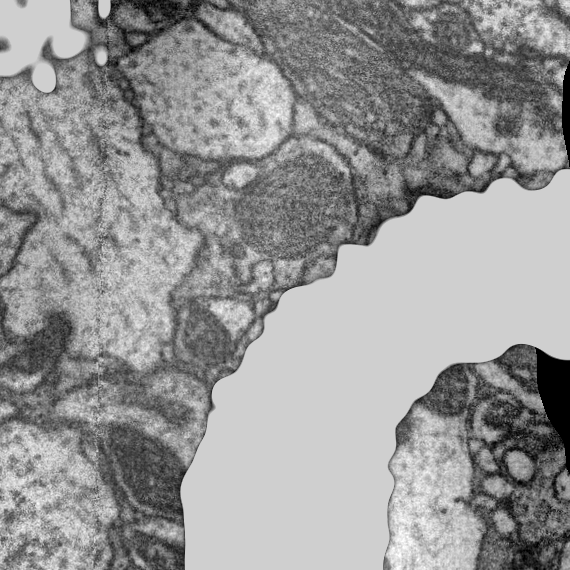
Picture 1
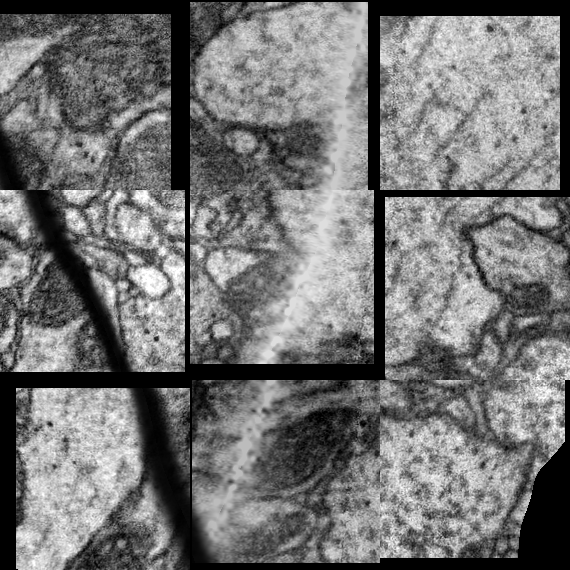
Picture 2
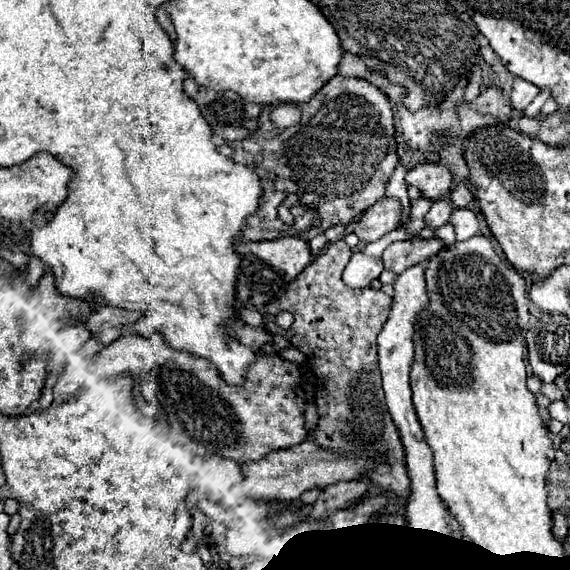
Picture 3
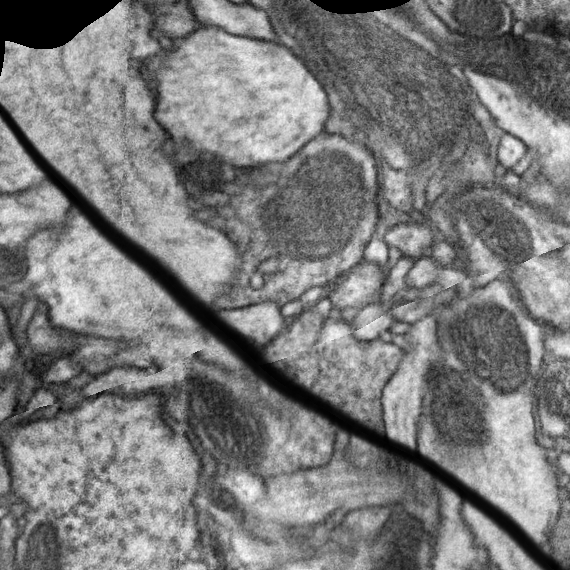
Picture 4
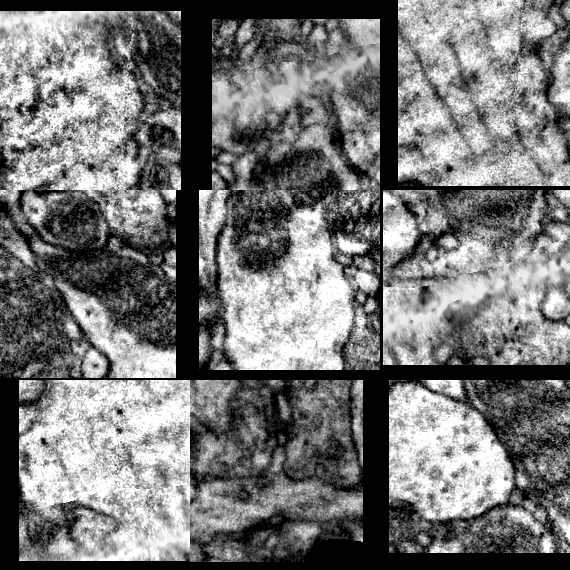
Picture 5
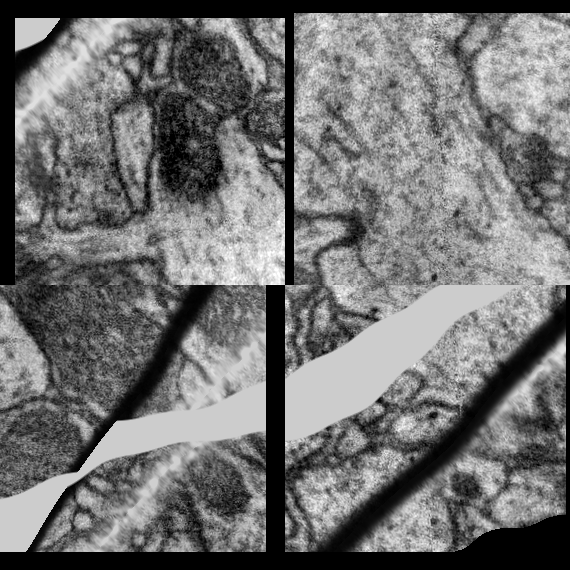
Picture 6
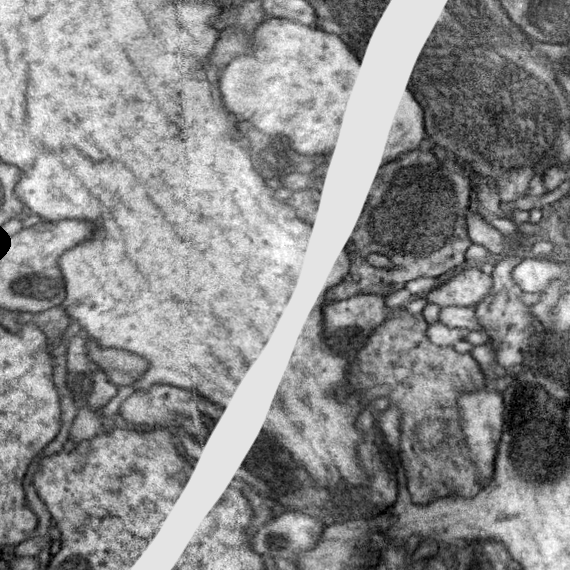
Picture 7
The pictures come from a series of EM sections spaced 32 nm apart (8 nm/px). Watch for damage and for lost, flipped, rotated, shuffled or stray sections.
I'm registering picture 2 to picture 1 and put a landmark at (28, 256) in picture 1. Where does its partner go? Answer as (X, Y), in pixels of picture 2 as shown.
(464, 267)

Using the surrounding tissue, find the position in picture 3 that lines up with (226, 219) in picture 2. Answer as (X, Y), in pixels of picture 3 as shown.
(292, 212)

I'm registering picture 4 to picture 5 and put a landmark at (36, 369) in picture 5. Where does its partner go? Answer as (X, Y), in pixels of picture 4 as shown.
(452, 160)

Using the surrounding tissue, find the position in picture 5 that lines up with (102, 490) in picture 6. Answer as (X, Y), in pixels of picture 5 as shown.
(569, 222)

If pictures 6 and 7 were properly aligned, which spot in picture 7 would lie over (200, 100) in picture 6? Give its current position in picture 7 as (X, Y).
(550, 387)

